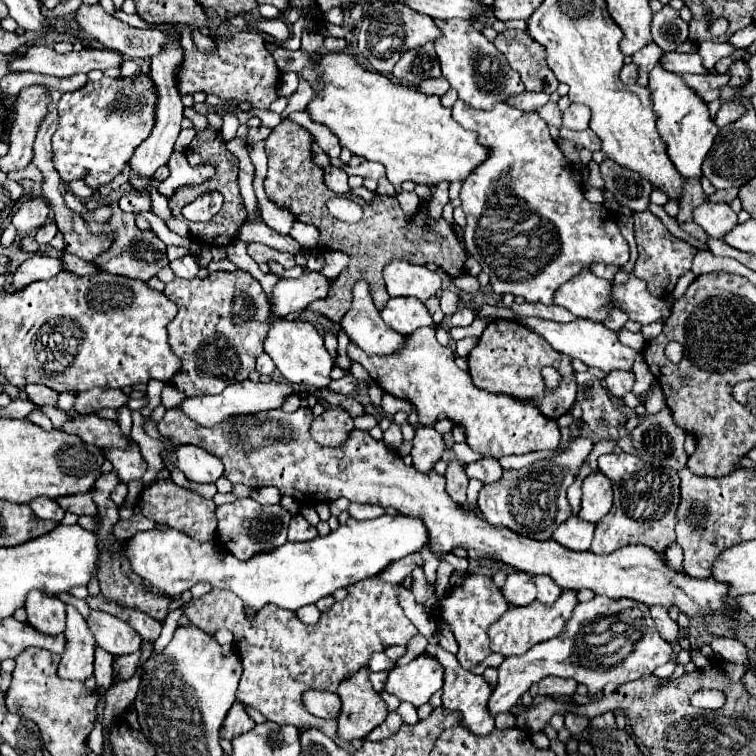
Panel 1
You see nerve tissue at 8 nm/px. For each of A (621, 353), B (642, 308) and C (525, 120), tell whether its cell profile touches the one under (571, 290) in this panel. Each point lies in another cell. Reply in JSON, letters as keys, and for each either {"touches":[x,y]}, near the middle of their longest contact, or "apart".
{"A":{"touches":[590,319]},"B":{"touches":[610,294]},"C":{"touches":[567,281]}}

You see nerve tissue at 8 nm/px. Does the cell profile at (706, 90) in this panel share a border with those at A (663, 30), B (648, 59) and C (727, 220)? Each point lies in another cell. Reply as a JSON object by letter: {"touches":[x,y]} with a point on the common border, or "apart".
{"A":"apart","B":"apart","C":"apart"}

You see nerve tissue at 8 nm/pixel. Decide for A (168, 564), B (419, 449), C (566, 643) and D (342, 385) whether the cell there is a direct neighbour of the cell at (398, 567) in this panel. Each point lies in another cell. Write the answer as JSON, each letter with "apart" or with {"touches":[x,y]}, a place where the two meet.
{"A":{"touches":[397,560]},"B":"apart","C":"apart","D":"apart"}

